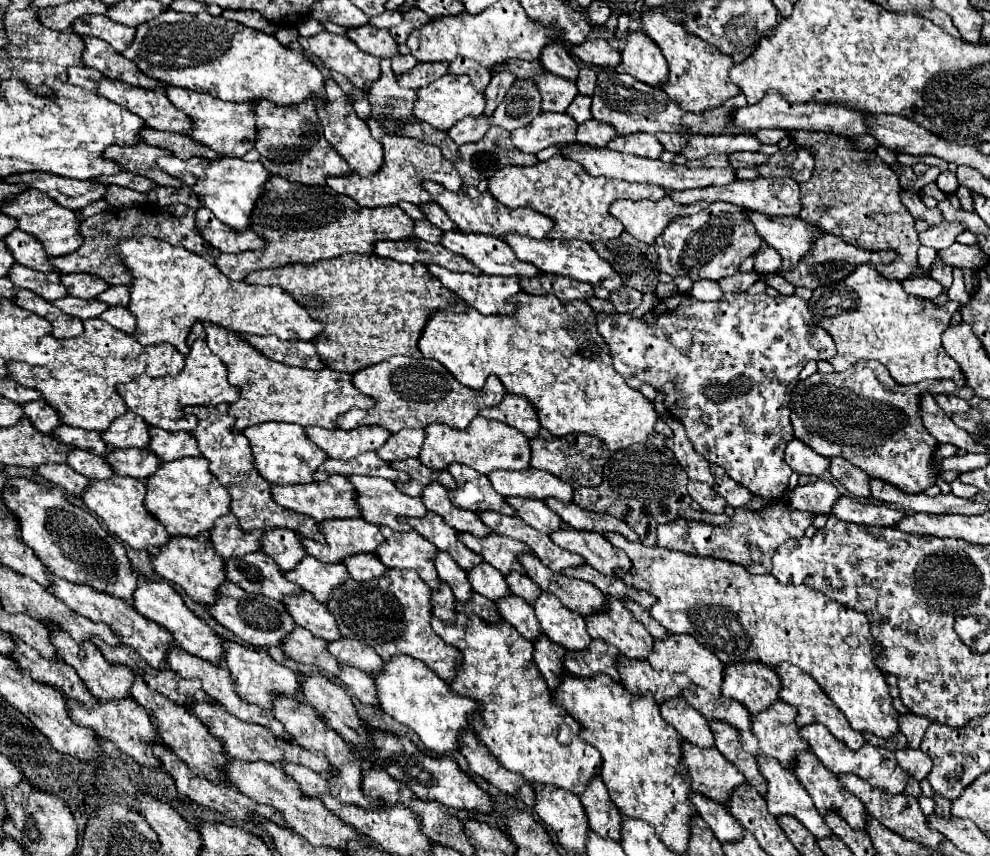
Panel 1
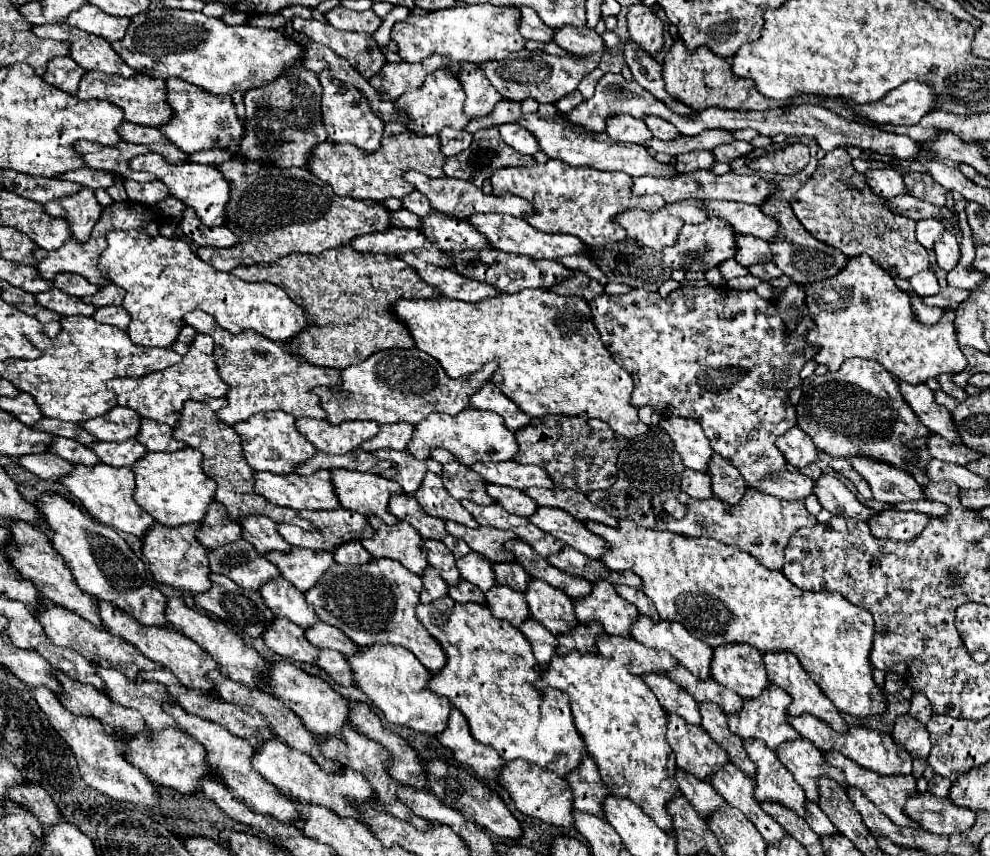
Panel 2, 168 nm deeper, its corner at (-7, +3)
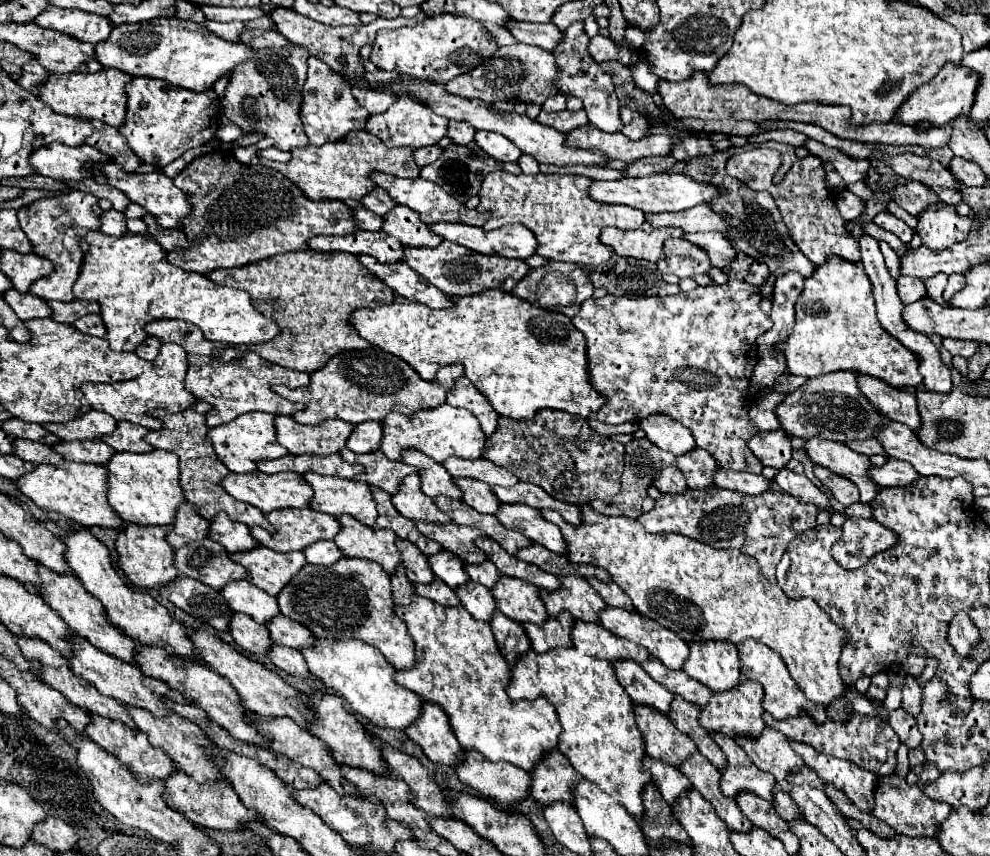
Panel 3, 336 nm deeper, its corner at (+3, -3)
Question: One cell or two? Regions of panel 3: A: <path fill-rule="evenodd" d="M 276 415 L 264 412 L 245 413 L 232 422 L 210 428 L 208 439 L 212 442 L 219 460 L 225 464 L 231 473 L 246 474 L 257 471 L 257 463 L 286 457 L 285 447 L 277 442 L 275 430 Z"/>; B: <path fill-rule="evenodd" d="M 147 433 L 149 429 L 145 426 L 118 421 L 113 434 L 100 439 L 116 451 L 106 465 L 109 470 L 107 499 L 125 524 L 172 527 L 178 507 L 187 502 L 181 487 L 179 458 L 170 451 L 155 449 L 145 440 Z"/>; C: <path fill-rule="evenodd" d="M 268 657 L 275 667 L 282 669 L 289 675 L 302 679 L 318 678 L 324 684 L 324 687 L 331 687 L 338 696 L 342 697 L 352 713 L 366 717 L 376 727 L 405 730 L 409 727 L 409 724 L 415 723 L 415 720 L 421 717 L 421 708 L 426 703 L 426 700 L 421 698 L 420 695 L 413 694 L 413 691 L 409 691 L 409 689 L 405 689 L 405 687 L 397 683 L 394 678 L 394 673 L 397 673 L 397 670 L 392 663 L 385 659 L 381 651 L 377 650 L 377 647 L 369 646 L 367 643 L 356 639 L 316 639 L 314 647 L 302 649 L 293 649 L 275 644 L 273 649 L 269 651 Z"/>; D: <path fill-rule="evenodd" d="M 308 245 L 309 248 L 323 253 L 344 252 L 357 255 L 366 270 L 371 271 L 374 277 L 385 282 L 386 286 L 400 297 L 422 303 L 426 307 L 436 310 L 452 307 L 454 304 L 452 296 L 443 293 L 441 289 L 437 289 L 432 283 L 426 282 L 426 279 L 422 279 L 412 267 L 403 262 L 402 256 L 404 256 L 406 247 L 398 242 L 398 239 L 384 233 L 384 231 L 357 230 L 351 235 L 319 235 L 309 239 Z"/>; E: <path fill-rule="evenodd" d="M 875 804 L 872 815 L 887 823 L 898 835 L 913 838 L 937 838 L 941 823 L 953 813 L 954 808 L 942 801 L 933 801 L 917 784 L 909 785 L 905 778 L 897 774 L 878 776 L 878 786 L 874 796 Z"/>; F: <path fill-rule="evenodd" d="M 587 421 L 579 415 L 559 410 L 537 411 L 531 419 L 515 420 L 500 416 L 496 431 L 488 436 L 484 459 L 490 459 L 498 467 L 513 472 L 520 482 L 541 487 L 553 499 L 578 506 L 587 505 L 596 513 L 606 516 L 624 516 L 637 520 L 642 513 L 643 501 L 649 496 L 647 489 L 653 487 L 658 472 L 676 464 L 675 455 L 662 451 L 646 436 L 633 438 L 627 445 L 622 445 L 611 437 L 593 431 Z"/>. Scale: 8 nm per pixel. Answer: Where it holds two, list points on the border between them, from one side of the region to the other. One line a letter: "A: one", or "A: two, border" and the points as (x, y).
A: one
B: two, border (155, 449), (148, 452), (116, 452)
C: two, border (300, 649), (308, 670), (314, 676)
D: two, border (358, 256), (360, 254), (370, 254), (383, 263), (399, 260), (402, 262)
E: one
F: two, border (624, 445), (623, 470), (618, 478), (618, 490), (608, 499), (594, 498), (585, 504)

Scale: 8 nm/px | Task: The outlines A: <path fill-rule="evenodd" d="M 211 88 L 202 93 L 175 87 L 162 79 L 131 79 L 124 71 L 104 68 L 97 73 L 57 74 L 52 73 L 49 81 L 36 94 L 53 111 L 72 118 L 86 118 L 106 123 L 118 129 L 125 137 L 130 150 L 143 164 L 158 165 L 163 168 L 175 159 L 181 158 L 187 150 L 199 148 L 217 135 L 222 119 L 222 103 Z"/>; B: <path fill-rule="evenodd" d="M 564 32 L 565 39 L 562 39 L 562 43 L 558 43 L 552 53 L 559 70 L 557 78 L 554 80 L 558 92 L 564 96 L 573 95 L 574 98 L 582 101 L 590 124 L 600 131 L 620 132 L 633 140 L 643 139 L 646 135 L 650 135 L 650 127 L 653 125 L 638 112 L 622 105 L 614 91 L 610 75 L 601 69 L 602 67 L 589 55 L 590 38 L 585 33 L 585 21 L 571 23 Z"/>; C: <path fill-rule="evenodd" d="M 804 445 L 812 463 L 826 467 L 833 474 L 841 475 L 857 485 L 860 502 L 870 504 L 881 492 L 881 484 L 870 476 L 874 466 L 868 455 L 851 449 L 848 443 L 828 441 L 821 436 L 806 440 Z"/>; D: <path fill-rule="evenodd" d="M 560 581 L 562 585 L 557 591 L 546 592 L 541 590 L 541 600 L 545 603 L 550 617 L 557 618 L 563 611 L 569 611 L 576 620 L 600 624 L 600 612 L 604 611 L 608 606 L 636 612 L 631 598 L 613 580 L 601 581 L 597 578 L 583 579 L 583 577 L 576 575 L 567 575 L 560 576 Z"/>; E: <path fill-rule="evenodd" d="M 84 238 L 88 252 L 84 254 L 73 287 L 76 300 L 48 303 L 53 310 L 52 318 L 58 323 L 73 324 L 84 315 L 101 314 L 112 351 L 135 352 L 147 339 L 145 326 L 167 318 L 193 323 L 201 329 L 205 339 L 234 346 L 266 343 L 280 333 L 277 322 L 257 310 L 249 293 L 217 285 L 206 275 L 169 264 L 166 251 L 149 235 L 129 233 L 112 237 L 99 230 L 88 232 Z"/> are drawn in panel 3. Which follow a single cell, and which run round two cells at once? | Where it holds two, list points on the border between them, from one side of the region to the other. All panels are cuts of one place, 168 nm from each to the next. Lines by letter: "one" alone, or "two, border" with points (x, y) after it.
A: two, border (131, 79), (125, 85), (125, 120), (119, 129)
B: two, border (622, 105), (619, 108), (620, 118), (623, 123), (620, 132)
C: one
D: two, border (587, 579), (590, 586), (608, 605)
E: two, border (76, 299), (95, 300), (99, 304), (100, 313)

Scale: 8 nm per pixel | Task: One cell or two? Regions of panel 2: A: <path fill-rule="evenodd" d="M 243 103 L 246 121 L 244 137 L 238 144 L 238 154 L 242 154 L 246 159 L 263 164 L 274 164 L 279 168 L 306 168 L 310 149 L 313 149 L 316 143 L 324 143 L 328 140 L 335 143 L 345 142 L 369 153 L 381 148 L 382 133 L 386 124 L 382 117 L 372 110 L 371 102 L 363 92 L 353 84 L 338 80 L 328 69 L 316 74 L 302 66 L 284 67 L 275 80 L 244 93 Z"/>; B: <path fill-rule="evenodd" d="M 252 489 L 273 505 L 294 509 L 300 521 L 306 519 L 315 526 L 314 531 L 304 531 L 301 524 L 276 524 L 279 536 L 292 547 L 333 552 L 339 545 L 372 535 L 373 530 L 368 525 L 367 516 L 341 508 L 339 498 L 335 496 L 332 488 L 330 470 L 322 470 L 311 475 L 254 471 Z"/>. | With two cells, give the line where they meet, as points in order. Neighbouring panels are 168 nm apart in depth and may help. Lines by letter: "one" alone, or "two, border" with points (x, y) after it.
A: two, border (318, 74), (318, 82), (321, 88), (320, 115), (322, 126), (329, 139)
B: two, border (340, 508), (328, 510), (304, 508), (297, 512)

